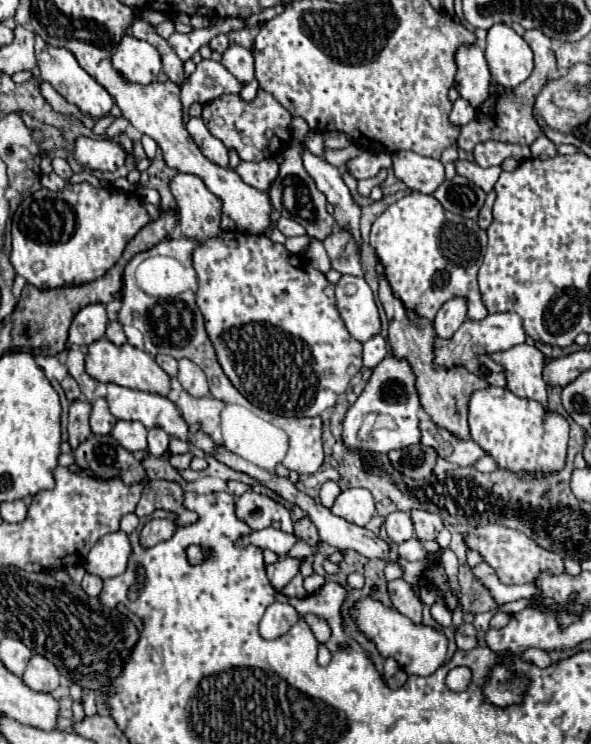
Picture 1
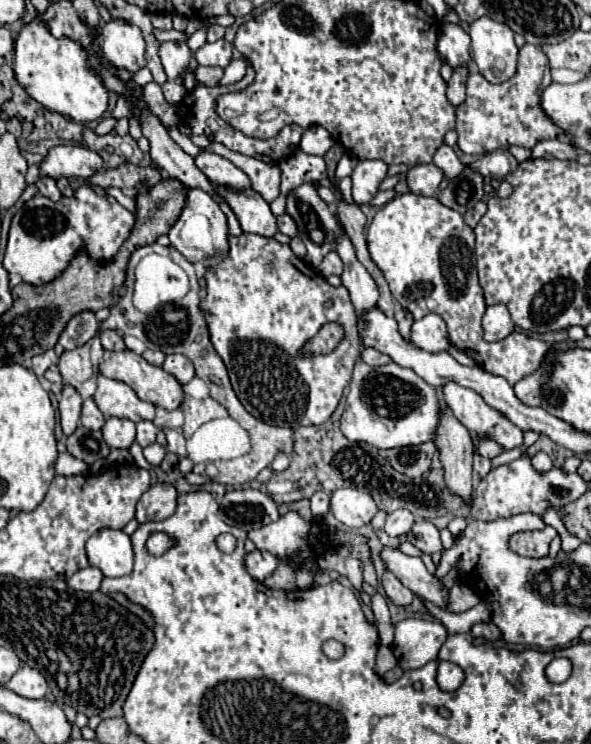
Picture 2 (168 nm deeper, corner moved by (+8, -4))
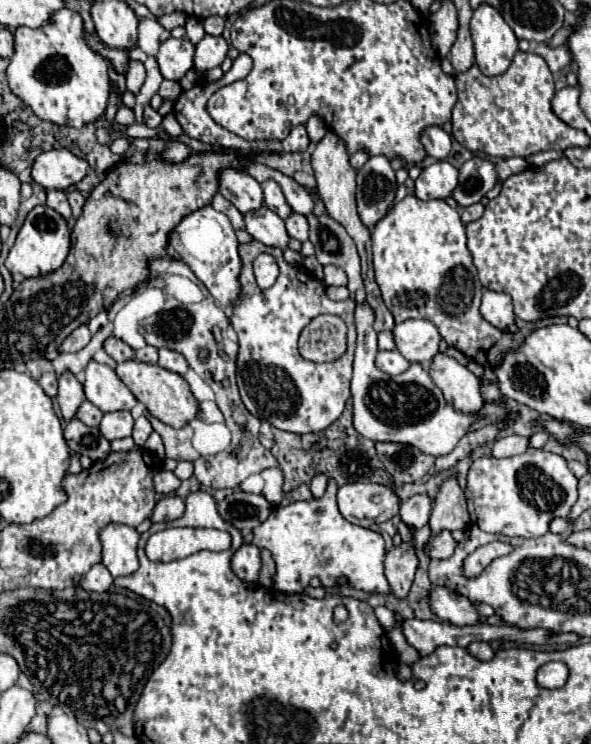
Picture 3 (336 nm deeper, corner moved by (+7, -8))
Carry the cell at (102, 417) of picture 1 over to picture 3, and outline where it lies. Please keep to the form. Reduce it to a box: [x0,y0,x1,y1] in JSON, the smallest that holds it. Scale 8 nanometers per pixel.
[75,401,103,427]

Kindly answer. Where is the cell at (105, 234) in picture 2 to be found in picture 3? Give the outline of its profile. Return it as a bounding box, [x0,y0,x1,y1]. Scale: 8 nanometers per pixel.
[5,205,69,277]

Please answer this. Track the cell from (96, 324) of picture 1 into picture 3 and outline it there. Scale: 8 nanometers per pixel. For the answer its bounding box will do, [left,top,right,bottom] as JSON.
[61,325,91,353]

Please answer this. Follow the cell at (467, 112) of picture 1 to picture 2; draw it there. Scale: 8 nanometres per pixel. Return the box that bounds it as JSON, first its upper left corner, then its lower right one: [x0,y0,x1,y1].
[448,67,468,105]

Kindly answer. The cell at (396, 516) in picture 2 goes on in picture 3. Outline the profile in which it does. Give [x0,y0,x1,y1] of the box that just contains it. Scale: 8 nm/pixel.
[399,495,431,529]

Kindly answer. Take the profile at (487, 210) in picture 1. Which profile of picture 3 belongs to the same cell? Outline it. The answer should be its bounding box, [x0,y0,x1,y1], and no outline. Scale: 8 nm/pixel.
[461,203,483,225]

